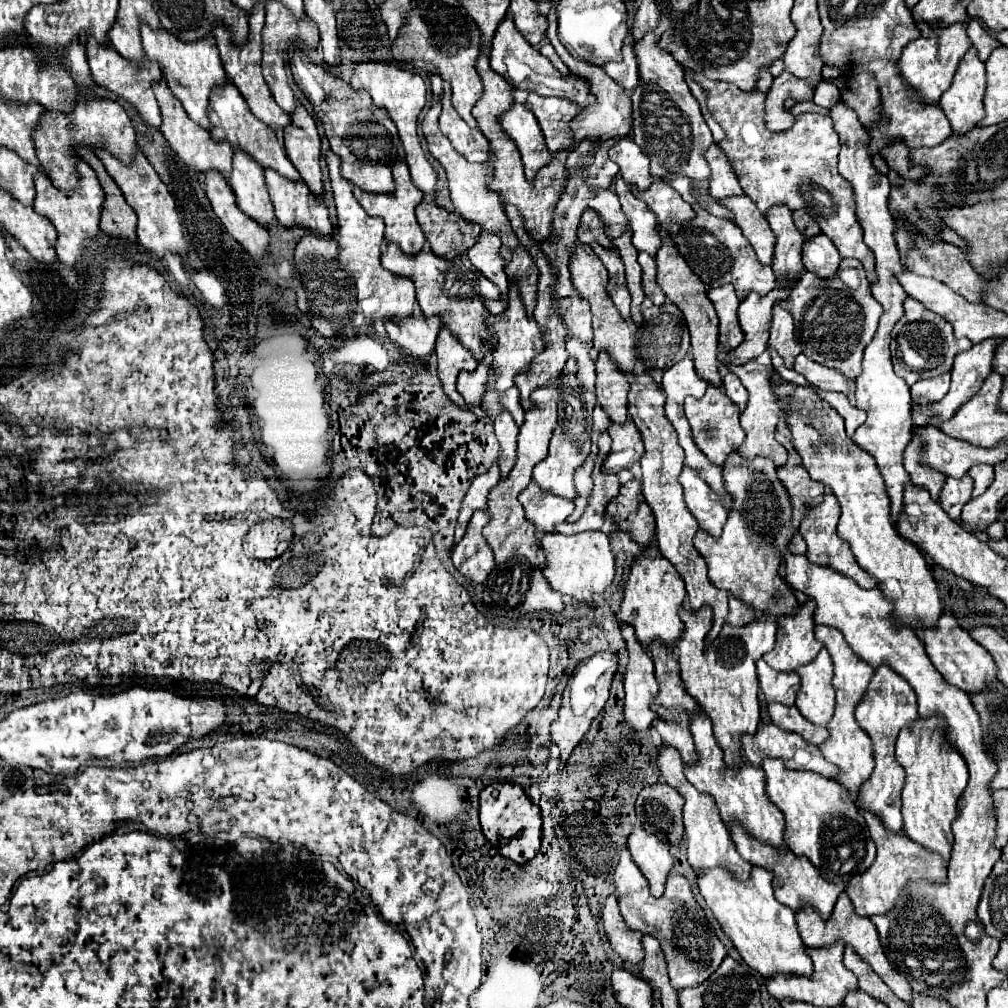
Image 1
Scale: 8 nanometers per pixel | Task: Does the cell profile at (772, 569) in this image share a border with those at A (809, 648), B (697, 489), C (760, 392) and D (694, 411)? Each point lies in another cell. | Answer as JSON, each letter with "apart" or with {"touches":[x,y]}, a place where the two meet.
{"A":{"touches":[790,614]},"B":{"touches":[721,531]},"C":{"touches":[757,457]},"D":{"touches":[728,456]}}

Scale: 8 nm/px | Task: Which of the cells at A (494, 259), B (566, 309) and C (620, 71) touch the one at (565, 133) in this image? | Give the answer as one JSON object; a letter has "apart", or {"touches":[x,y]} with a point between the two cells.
{"A":"apart","B":"apart","C":"apart"}

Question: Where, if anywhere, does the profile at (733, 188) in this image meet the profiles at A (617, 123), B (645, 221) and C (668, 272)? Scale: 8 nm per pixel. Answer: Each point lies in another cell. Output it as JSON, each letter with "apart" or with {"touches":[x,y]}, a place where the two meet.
{"A":"apart","B":"apart","C":"apart"}

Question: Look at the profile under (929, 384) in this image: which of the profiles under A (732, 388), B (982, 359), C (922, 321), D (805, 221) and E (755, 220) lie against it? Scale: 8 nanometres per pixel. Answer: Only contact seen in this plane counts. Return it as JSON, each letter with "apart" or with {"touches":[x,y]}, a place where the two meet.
{"A":"apart","B":{"touches":[947,391]},"C":{"touches":[929,377]},"D":"apart","E":"apart"}

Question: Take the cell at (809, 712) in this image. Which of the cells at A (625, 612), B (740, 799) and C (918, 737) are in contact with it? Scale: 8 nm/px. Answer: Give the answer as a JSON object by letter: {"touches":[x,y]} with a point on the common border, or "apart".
{"A":"apart","B":"apart","C":"apart"}

